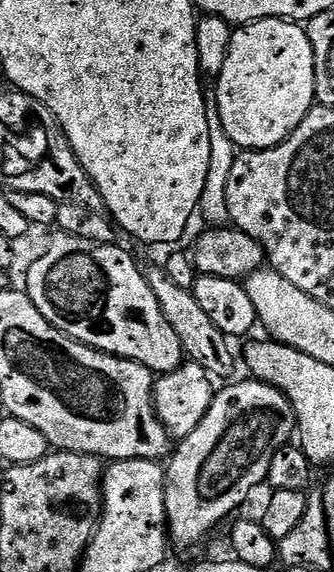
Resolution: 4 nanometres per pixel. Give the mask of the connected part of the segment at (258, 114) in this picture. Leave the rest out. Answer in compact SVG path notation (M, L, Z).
M280 17L239 25L234 29L232 43L228 47L228 60L224 62L224 71L217 74L216 81L220 119L224 119L224 131L228 131L232 143L242 151L276 147L290 136L291 131L316 105L314 56L310 36L301 24Z

